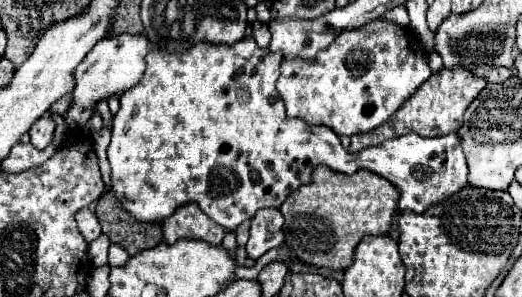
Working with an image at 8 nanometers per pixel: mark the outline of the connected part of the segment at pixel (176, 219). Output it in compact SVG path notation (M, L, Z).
M186 203L164 221L162 235L164 235L164 241L170 245L180 239L198 239L210 245L220 245L222 237L226 235L226 229L210 221L210 217L206 217L198 209L198 205Z

